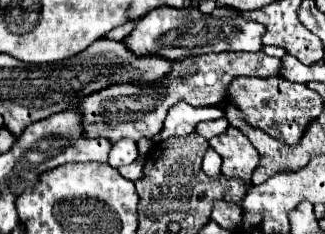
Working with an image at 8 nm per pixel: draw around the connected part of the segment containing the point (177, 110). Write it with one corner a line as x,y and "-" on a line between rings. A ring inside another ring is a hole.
176,103
164,121
162,131
158,133
158,139
178,137
178,135
190,135
196,131
196,125
200,121
212,121
224,117
222,107
190,107
188,103

